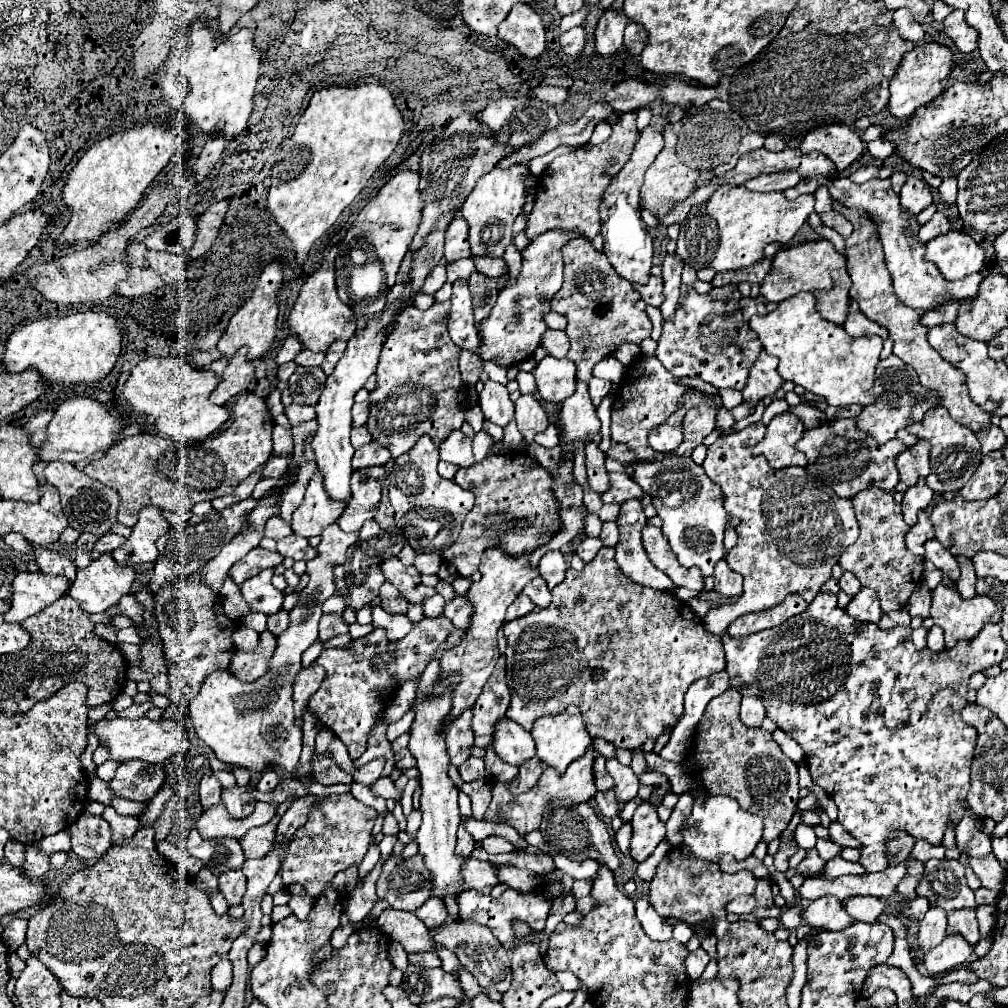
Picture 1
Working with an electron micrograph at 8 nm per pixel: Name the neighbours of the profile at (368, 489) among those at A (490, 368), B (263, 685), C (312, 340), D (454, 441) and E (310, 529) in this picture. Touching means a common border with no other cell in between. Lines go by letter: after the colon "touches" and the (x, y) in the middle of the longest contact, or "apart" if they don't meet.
A: apart
B: touches (343, 530)
C: apart
D: apart
E: touches (341, 512)

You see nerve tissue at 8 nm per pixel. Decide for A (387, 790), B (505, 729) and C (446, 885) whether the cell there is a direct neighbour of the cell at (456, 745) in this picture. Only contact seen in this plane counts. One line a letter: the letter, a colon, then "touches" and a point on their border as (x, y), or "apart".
A: apart
B: apart
C: touches (445, 746)

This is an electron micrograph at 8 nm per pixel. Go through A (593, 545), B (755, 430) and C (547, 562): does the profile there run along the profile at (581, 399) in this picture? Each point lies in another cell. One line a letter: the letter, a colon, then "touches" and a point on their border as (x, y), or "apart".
A: apart
B: apart
C: apart

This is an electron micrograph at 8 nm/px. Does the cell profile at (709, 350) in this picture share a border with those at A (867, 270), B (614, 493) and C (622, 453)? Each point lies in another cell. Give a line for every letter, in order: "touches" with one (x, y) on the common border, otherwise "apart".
A: apart
B: apart
C: apart

